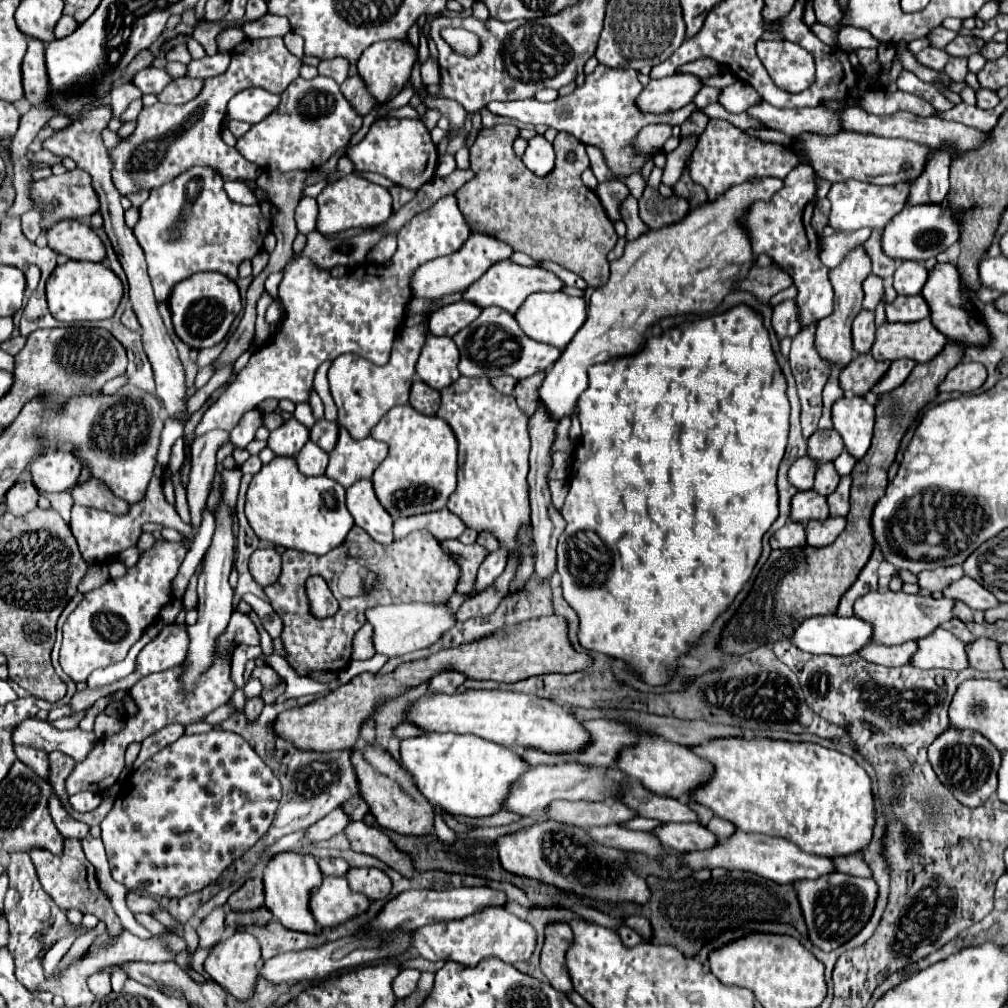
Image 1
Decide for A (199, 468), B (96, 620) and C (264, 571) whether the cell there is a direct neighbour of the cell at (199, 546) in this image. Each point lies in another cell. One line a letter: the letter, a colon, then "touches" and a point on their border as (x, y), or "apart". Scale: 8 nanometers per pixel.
A: touches (201, 522)
B: touches (178, 570)
C: apart

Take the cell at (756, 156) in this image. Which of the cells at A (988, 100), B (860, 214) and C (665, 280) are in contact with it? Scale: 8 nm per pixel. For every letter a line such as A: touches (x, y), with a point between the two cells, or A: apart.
A: apart
B: apart
C: touches (744, 183)

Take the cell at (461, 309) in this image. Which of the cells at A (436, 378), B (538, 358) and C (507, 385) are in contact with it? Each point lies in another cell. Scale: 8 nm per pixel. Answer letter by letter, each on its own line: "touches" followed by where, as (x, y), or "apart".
A: touches (440, 335)
B: touches (470, 323)
C: apart

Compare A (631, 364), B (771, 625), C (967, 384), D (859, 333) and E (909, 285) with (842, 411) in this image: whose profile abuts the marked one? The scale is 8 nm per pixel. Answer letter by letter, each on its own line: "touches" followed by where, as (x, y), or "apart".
A: apart
B: touches (873, 431)
C: apart
D: apart
E: apart

